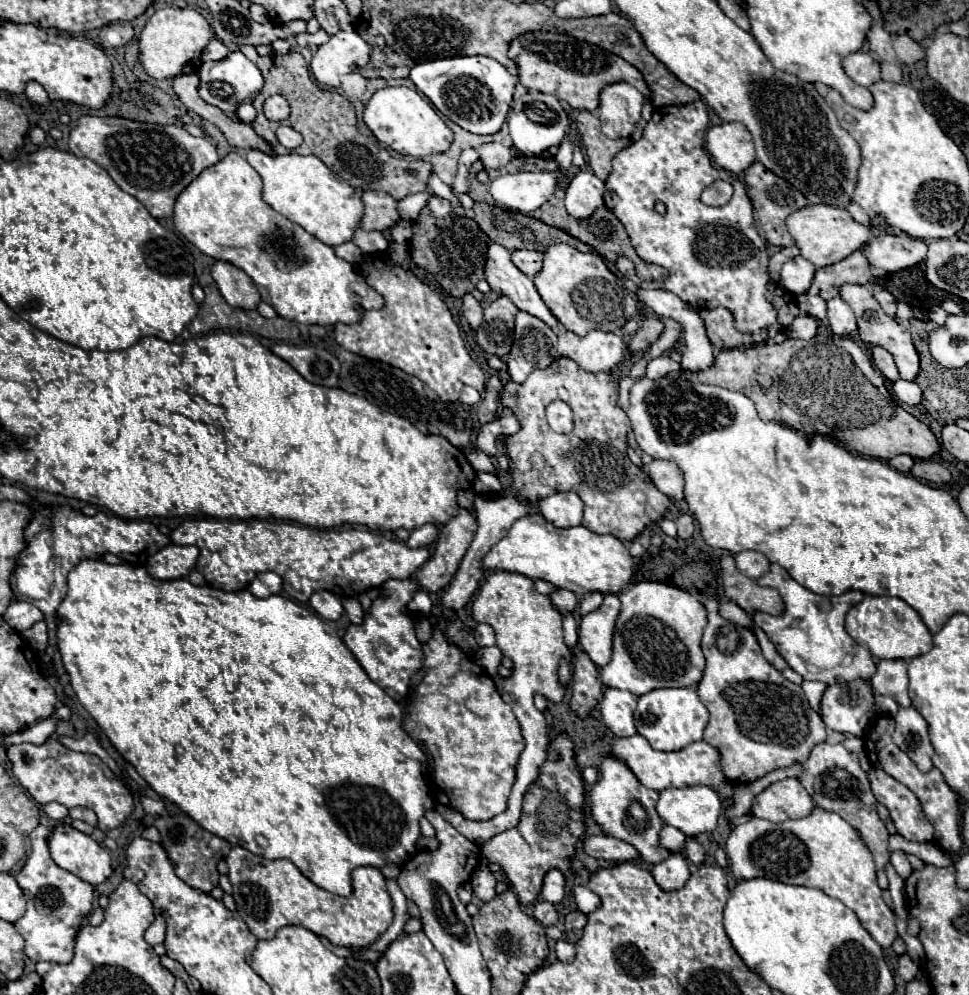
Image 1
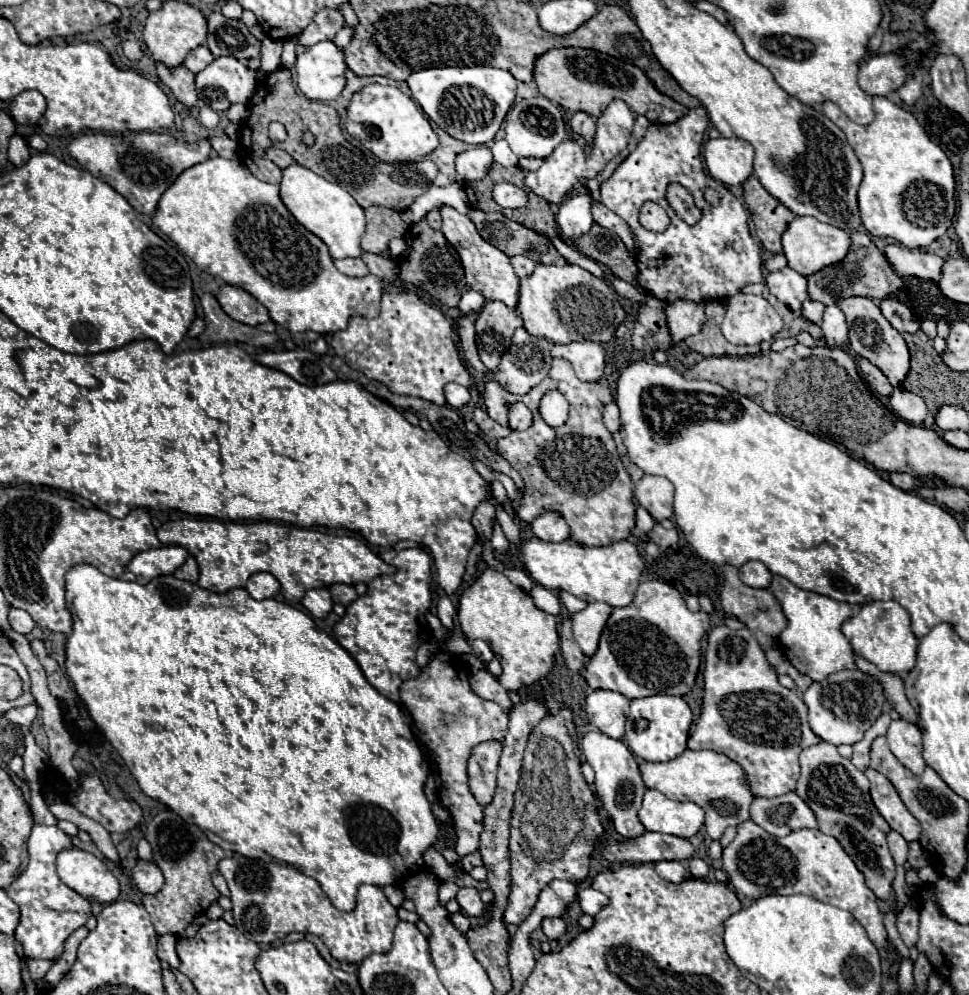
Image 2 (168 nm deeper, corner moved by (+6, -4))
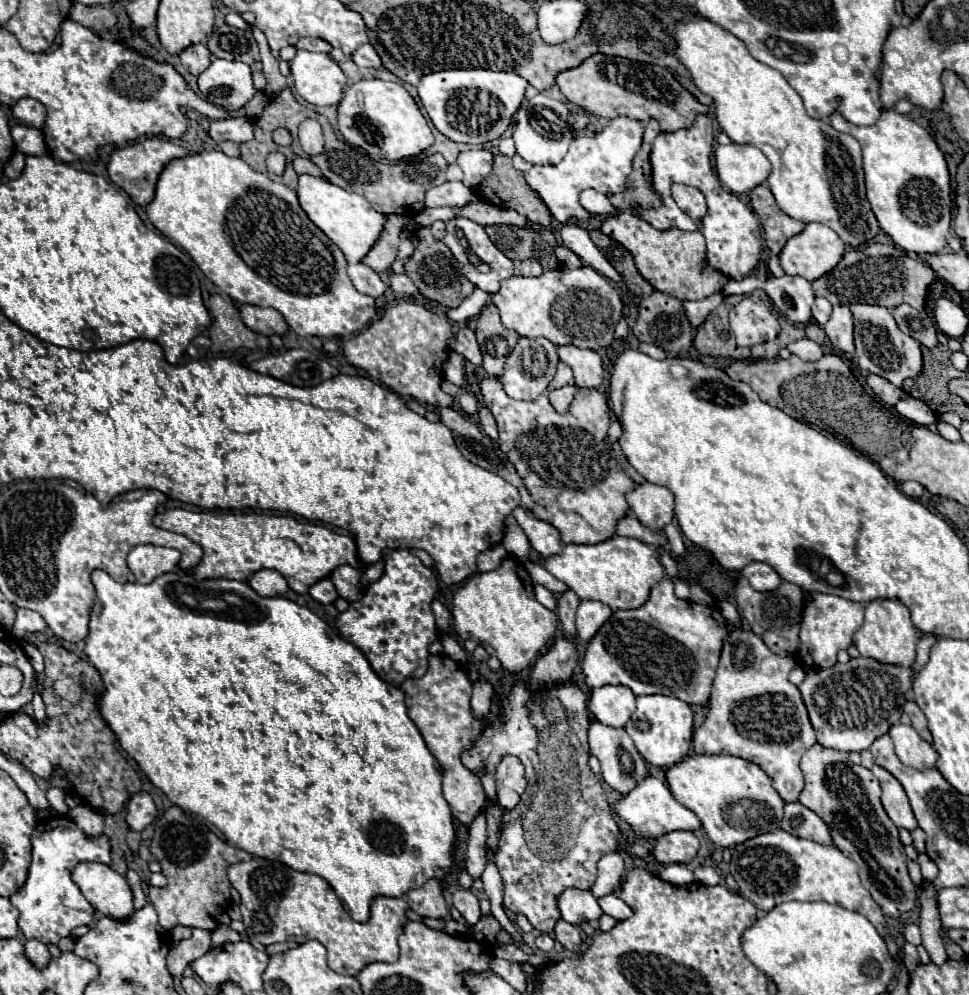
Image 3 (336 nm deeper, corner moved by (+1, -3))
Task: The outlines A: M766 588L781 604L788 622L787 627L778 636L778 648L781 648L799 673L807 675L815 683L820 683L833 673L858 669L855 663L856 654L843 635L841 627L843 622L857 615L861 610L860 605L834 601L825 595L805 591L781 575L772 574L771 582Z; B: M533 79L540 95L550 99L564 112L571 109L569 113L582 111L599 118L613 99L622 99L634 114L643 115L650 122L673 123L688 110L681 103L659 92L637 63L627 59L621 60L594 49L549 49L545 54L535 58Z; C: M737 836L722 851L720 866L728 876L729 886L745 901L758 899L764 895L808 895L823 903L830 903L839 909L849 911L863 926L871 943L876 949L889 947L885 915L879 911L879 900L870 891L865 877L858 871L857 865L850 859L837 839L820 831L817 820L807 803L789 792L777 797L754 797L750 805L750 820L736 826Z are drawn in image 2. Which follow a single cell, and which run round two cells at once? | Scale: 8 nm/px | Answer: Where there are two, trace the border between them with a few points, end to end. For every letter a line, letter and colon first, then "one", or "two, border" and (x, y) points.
A: one
B: one
C: two, border (749, 820), (777, 836), (783, 836), (798, 828), (817, 828)

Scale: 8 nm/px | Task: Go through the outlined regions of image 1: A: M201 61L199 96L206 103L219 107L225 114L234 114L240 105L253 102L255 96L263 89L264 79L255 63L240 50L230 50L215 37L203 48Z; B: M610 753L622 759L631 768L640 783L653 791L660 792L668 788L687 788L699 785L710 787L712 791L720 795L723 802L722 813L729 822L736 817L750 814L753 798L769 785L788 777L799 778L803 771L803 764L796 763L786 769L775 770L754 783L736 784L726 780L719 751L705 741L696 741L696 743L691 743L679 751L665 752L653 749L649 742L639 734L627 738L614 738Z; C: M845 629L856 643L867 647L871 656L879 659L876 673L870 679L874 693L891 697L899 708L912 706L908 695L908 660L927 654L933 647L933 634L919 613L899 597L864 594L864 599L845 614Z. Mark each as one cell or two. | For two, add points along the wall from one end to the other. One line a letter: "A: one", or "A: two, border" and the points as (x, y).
A: two, border (230, 50), (219, 60), (202, 62)
B: two, border (736, 784), (731, 804), (723, 807)
C: two, border (879, 660), (882, 658), (902, 658), (907, 660)

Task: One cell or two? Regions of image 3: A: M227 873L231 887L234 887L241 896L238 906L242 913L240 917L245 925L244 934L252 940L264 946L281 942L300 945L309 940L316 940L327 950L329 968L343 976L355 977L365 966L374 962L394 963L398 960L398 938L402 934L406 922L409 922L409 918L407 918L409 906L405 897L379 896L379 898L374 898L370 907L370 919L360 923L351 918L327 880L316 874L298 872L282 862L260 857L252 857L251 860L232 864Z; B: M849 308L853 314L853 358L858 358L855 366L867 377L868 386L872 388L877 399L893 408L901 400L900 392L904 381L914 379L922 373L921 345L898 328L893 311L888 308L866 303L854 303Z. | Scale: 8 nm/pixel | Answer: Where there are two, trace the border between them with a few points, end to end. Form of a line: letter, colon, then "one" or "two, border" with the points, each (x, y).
A: one
B: two, border (866, 376), (869, 373), (874, 373), (901, 389)

